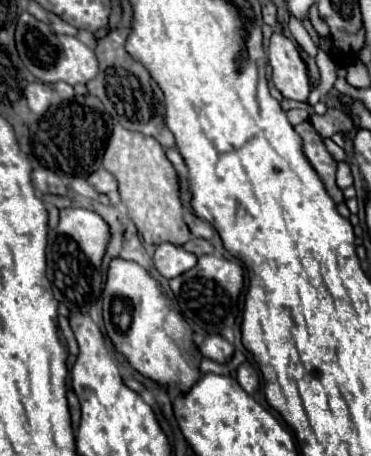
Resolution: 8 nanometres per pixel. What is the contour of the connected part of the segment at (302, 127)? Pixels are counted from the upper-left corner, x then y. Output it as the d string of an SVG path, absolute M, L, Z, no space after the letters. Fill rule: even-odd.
M303 122L299 126L295 126L295 132L301 136L303 140L303 152L305 158L309 160L309 164L315 168L315 172L319 174L319 178L325 184L325 190L329 192L329 196L333 198L335 204L343 202L343 192L339 190L339 186L335 184L335 172L337 172L337 162L335 158L327 152L323 138L315 132L315 128L311 126L311 122Z

